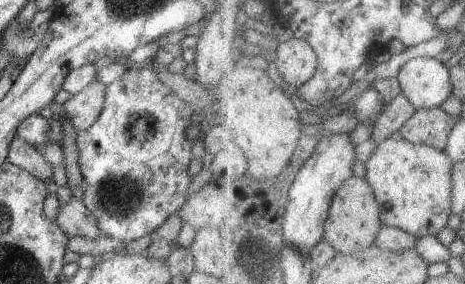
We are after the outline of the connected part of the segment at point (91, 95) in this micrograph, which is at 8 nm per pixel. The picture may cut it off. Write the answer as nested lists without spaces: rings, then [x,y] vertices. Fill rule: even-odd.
[[[94,80],[86,88],[73,94],[63,104],[65,117],[62,120],[70,119],[76,132],[87,131],[103,111],[105,90],[102,83]]]

